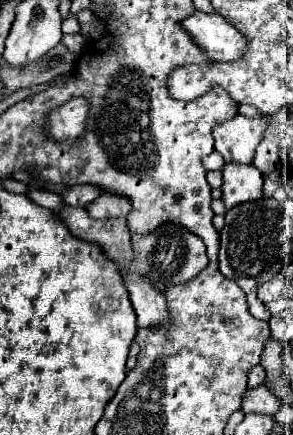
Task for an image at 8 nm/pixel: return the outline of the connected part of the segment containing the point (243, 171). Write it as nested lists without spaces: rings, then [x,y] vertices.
[[[226,163],[222,175],[224,175],[222,193],[226,209],[262,197],[262,175],[254,165]]]

